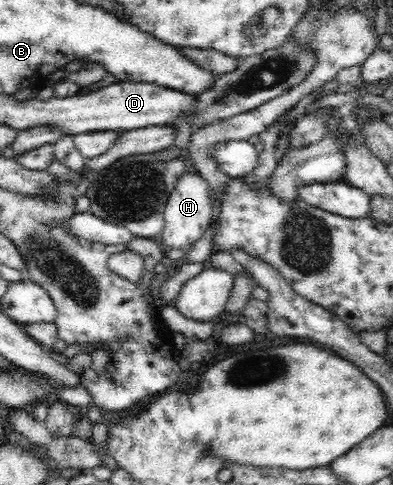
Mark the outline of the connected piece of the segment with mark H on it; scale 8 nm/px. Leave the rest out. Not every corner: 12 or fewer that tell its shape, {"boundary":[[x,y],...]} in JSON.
{"boundary":[[176,180],[163,212],[166,248],[204,243],[212,218],[208,181]]}

